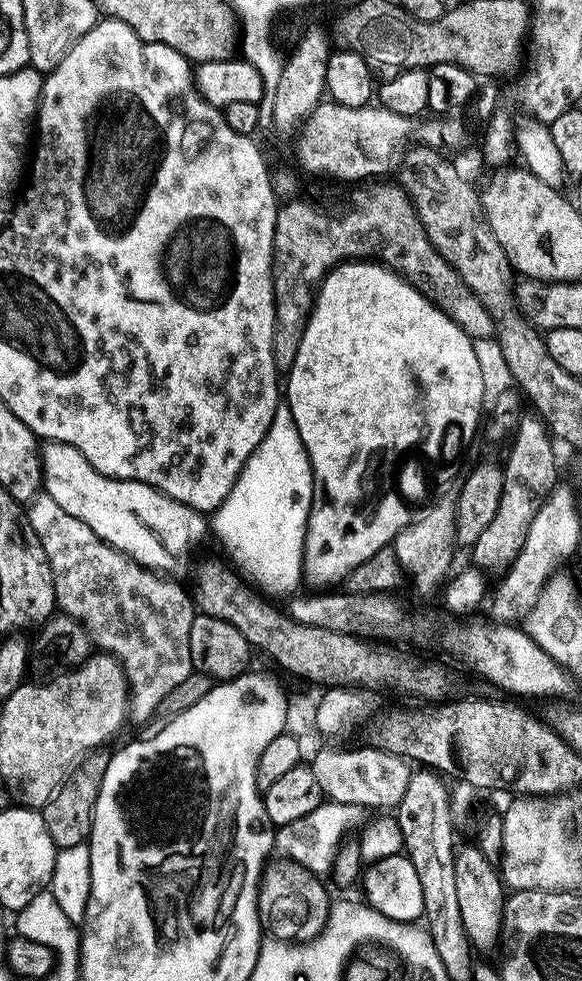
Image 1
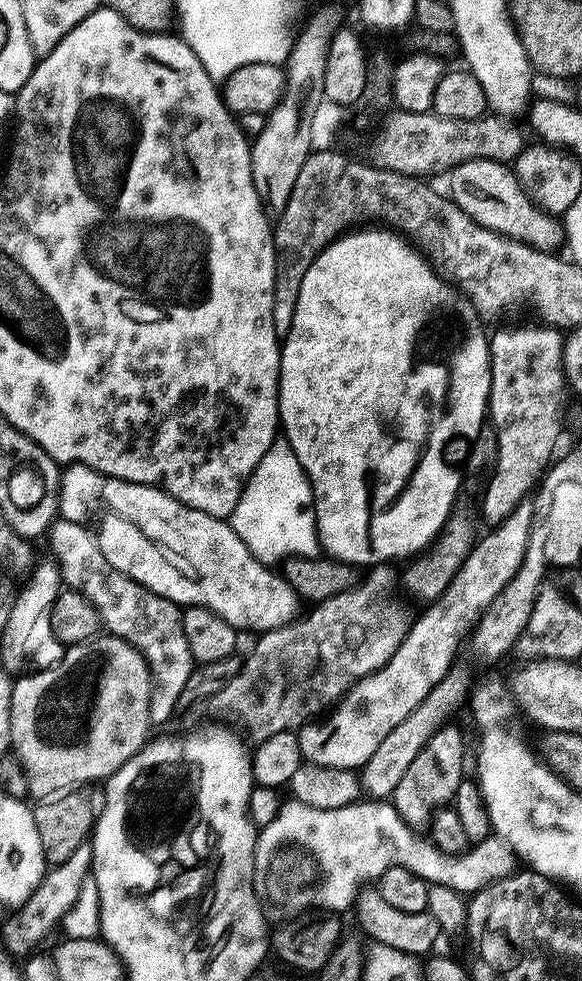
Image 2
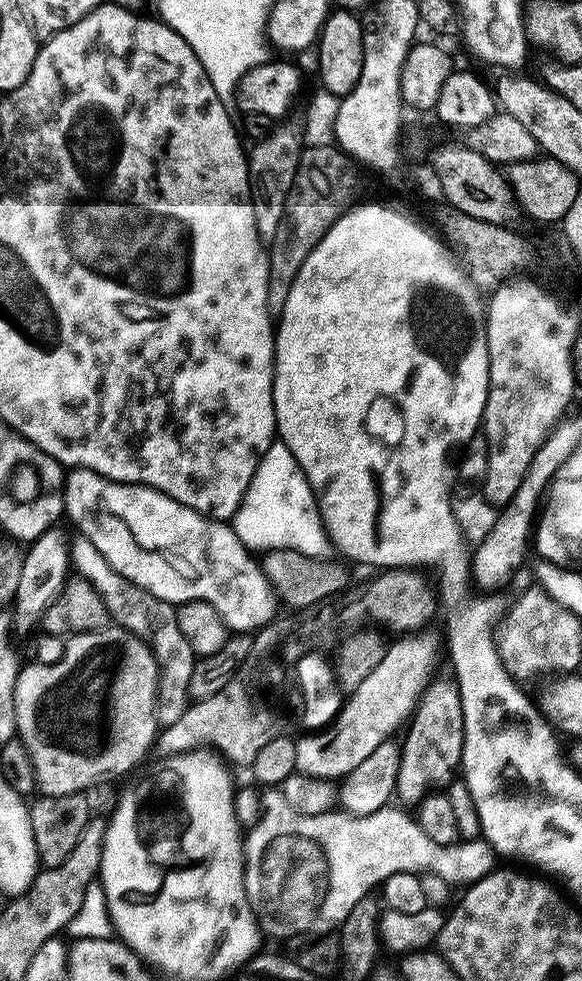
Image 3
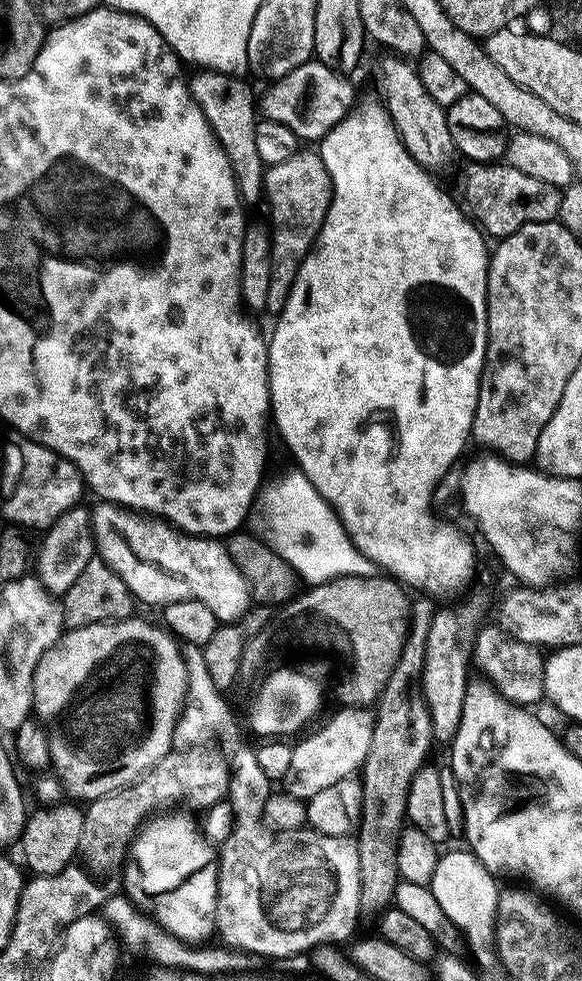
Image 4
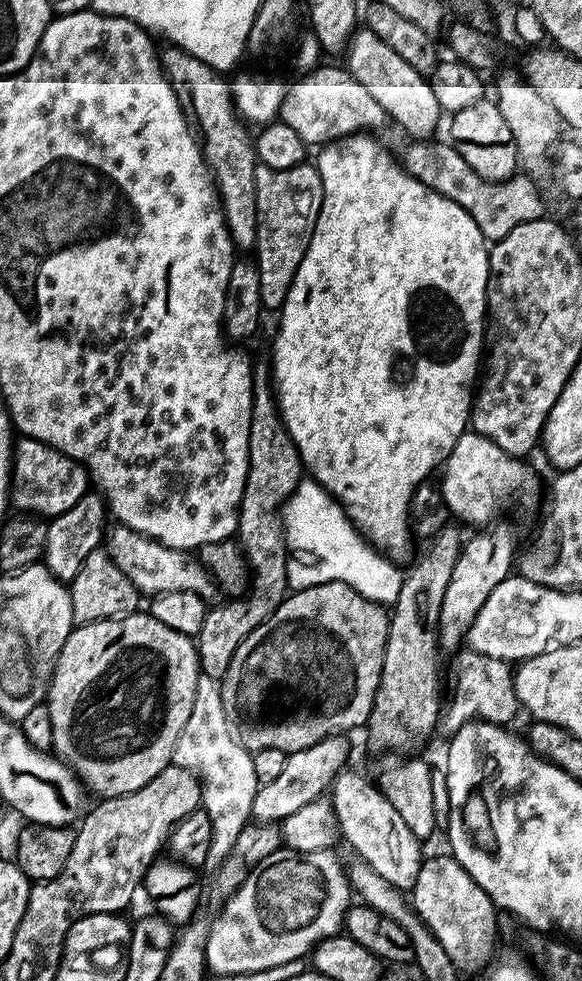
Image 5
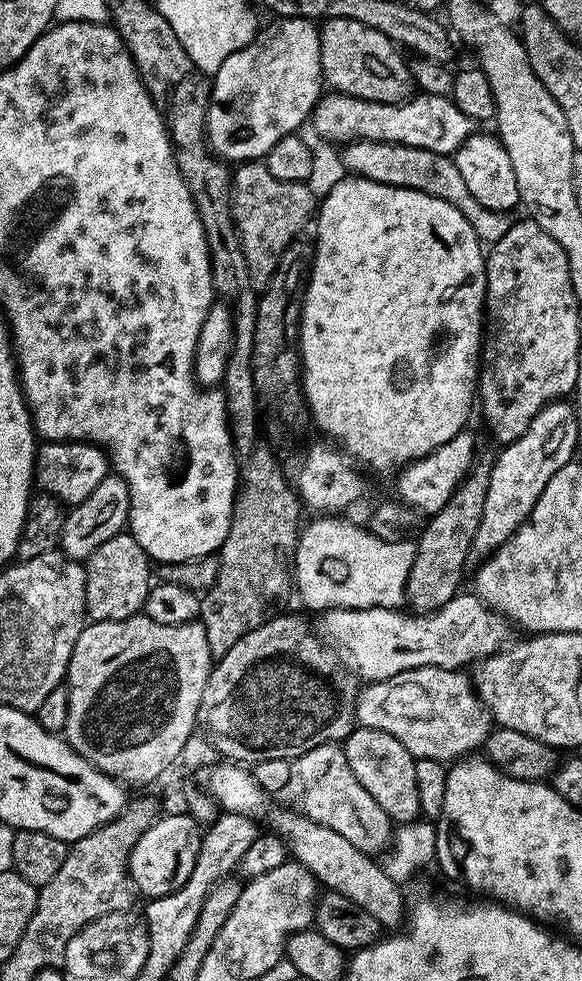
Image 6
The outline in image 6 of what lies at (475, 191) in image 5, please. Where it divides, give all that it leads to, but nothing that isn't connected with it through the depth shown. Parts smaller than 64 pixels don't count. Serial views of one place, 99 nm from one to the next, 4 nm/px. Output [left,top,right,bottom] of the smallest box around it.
[340,140,514,246]

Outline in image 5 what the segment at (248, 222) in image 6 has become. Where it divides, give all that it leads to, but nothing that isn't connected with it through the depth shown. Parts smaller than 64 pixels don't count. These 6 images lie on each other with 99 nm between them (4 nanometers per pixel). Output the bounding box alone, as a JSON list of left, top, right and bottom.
[254,162,324,309]

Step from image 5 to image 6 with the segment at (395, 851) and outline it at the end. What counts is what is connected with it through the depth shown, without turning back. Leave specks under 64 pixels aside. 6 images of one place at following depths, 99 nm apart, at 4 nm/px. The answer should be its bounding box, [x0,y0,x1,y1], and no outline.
[294,743,394,855]

